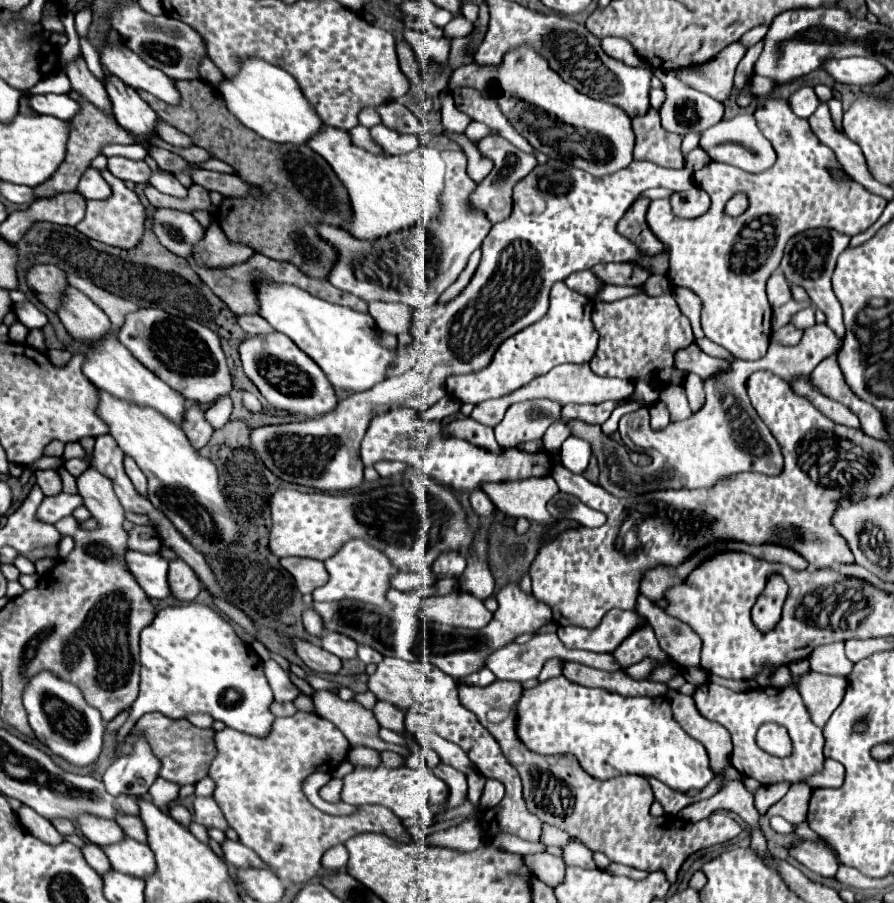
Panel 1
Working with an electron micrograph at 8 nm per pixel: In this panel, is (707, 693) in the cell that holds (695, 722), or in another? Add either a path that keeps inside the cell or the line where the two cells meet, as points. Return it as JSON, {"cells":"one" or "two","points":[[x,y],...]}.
{"cells":"two","points":[[693,695],[696,708],[698,708],[700,714],[709,720],[721,724],[728,730],[733,744],[731,765]]}

